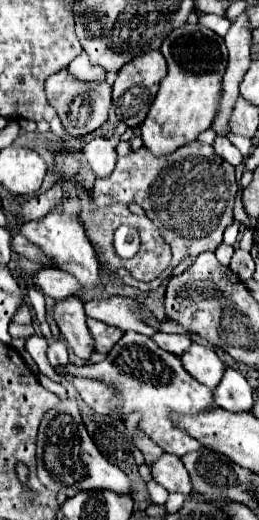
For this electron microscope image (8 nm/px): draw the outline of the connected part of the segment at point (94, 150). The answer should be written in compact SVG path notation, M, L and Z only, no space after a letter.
M120 122L116 127L111 139L103 139L103 137L95 137L91 141L85 143L83 147L83 155L89 163L89 167L93 169L95 177L109 177L115 169L115 145L120 141L121 135L127 130L127 125Z

